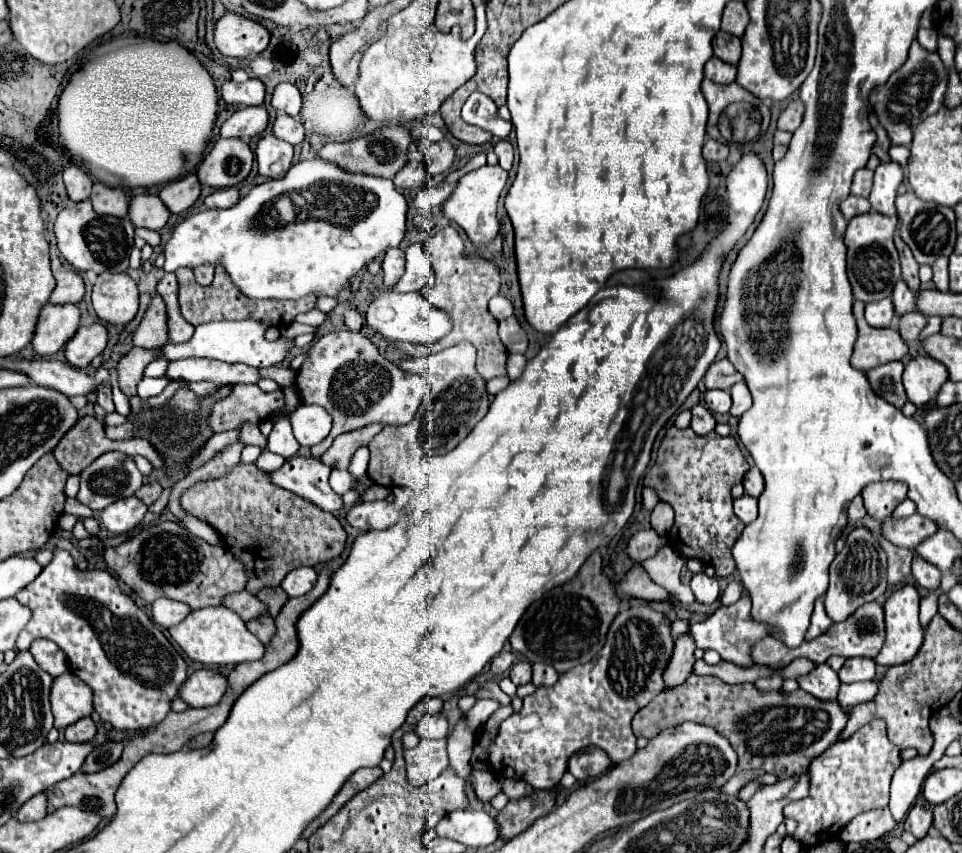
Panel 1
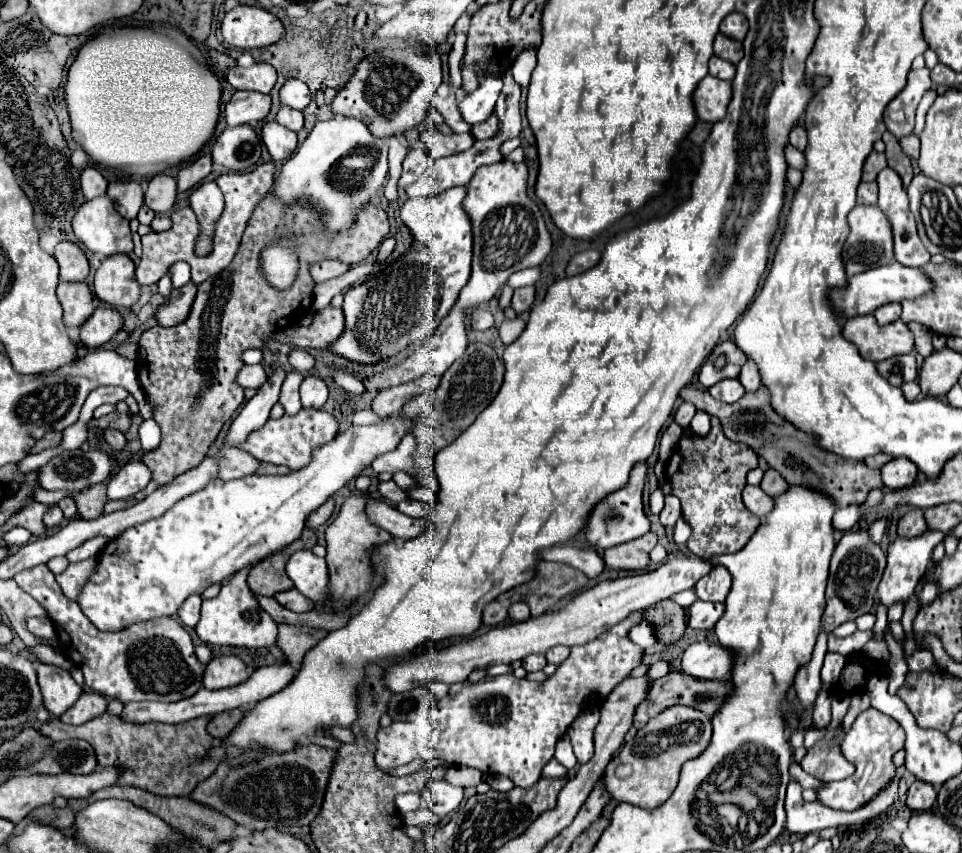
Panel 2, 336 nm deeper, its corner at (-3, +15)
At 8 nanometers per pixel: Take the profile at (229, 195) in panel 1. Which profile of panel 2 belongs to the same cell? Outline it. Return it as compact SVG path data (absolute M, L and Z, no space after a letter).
M204 182L190 194L190 208L196 212L200 224L200 236L196 240L196 256L208 256L212 252L212 236L216 220L224 210L224 194L214 182Z

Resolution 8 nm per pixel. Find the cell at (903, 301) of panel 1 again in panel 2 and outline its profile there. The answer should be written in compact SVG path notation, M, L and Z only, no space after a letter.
M884 168L878 174L878 208L888 216L894 234L894 256L902 266L920 268L930 260L928 250L920 244L916 220L908 208L908 194L902 186L902 178L892 168Z

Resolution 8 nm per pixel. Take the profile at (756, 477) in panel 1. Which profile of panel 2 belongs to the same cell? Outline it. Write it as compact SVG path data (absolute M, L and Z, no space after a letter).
M768 470L768 472L764 474L764 480L762 480L760 488L762 488L768 496L776 498L776 496L780 496L780 494L786 492L788 482L786 482L786 480L776 472L776 470Z

